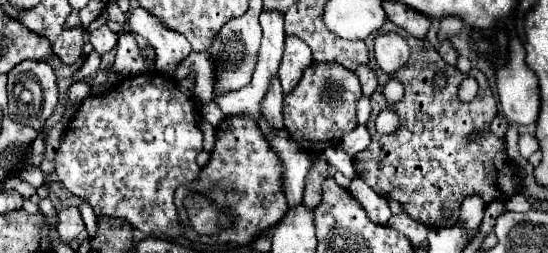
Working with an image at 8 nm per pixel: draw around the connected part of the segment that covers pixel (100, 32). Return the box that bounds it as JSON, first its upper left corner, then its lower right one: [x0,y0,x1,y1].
[88,24,118,54]

